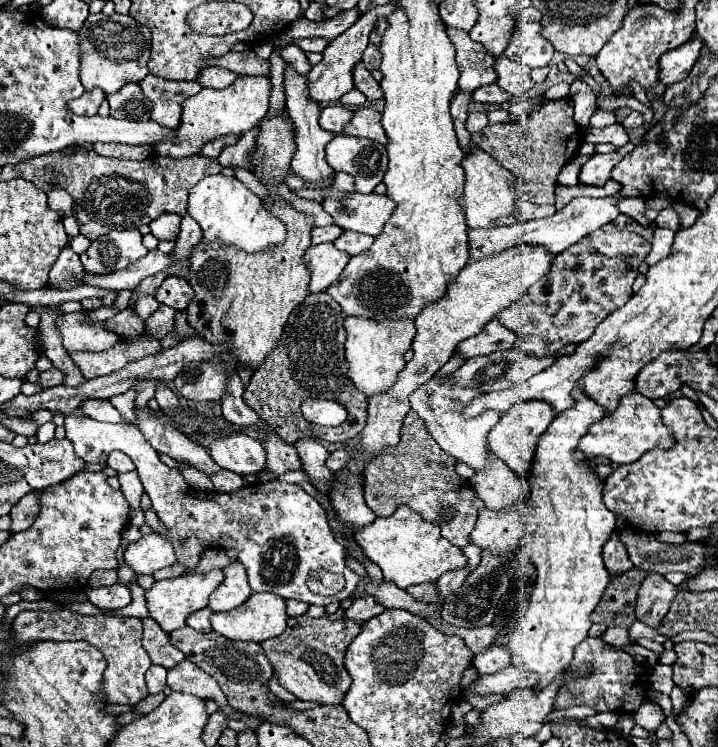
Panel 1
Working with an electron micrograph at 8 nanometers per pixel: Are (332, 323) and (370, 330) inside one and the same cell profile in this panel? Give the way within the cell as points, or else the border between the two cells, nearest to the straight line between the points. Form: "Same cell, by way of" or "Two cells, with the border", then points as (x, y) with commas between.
Two cells, with the border (345, 316), (343, 327), (346, 331), (346, 341), (344, 348), (348, 363), (348, 376), (353, 387), (358, 392), (364, 393), (368, 400)

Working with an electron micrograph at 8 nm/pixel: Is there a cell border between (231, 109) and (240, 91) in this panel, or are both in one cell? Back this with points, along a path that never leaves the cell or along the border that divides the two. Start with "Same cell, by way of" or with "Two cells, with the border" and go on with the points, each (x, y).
Same cell, by way of (234, 100)

